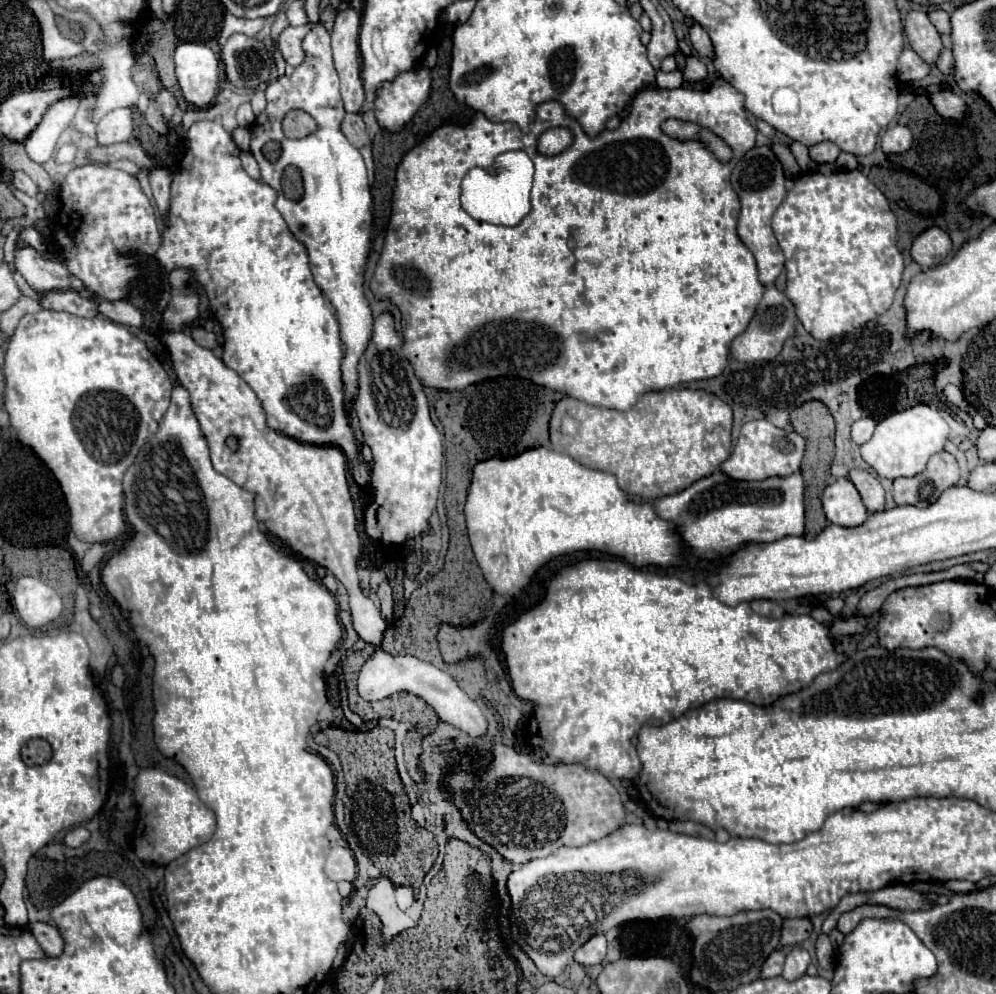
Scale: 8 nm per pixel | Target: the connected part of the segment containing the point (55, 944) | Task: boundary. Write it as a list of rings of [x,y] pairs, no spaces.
[[[30,923],[28,929],[32,931],[32,935],[36,937],[36,941],[40,943],[40,947],[48,957],[60,957],[64,953],[64,939],[54,925]]]

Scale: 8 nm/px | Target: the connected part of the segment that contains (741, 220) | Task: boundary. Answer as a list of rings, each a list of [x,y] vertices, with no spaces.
[[[754,147],[750,149],[734,167],[732,171],[732,187],[742,201],[742,211],[738,217],[738,237],[742,243],[752,251],[758,263],[758,277],[764,287],[770,287],[780,271],[784,269],[784,255],[782,249],[772,233],[772,215],[780,207],[786,197],[784,187],[784,171],[778,157],[772,153],[770,147]]]

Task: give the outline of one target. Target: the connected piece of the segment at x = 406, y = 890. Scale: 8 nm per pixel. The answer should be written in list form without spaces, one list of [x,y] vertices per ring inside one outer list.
[[[398,887],[396,889],[396,901],[402,911],[406,911],[414,903],[414,891],[412,887]]]

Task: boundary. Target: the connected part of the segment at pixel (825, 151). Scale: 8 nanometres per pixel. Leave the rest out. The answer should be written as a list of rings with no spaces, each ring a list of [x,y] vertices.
[[[822,141],[810,149],[810,157],[816,163],[834,163],[838,159],[838,155],[840,155],[840,147],[830,141]]]

